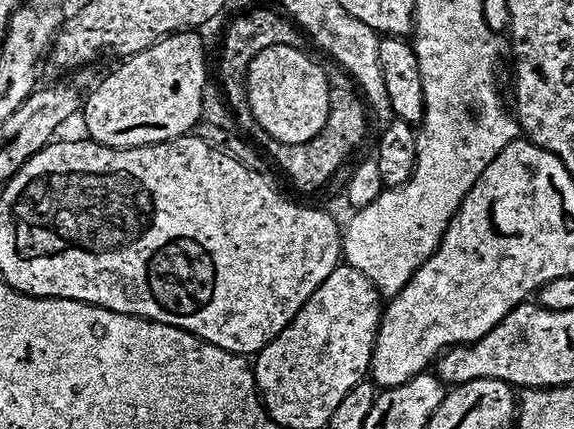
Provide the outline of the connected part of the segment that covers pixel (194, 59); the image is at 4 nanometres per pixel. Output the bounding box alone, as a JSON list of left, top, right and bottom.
[81,31,209,149]

